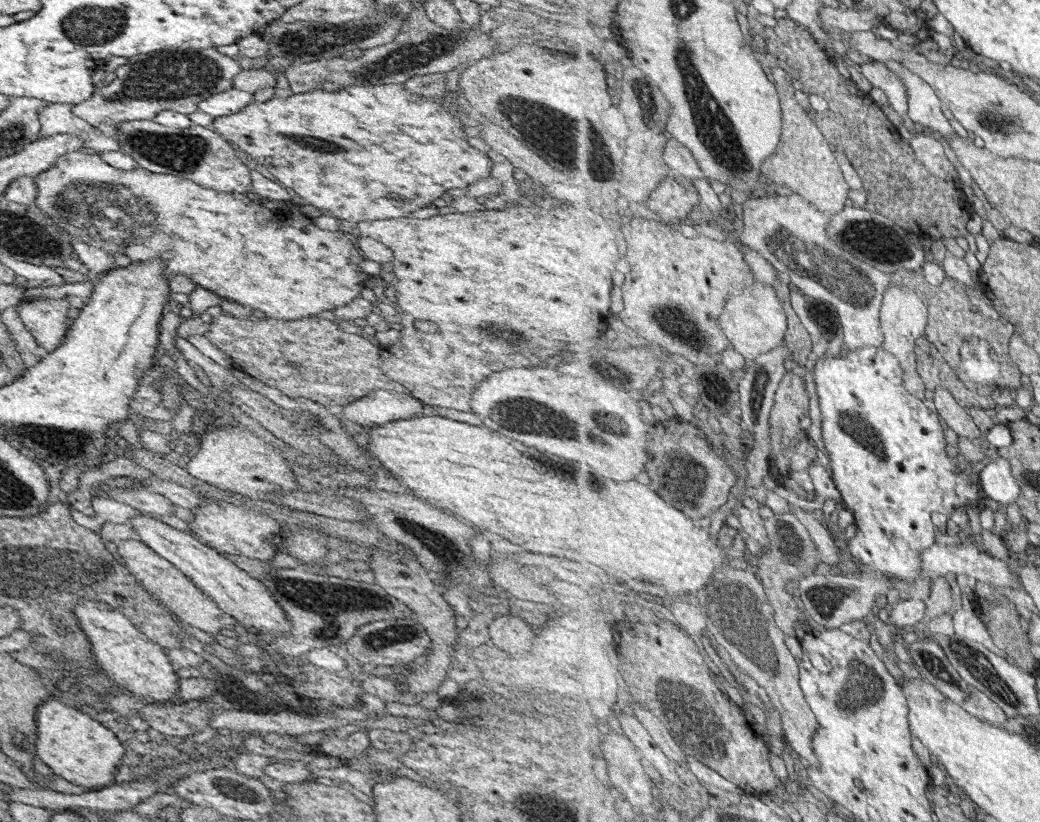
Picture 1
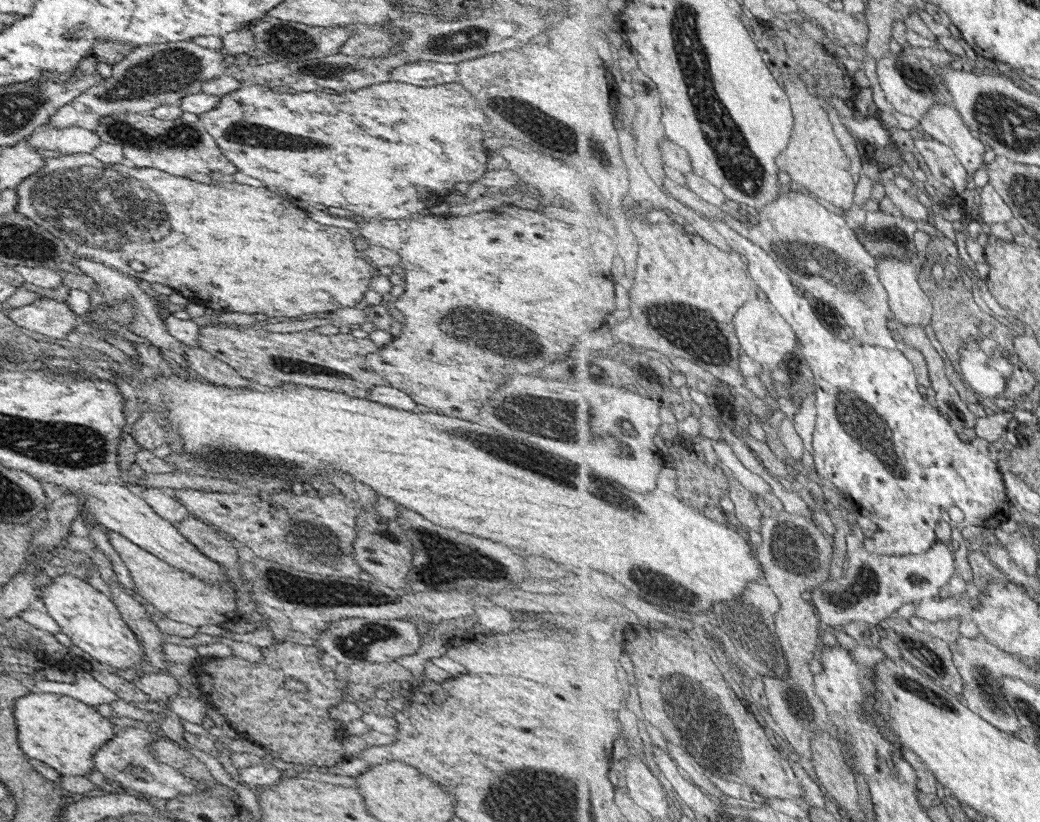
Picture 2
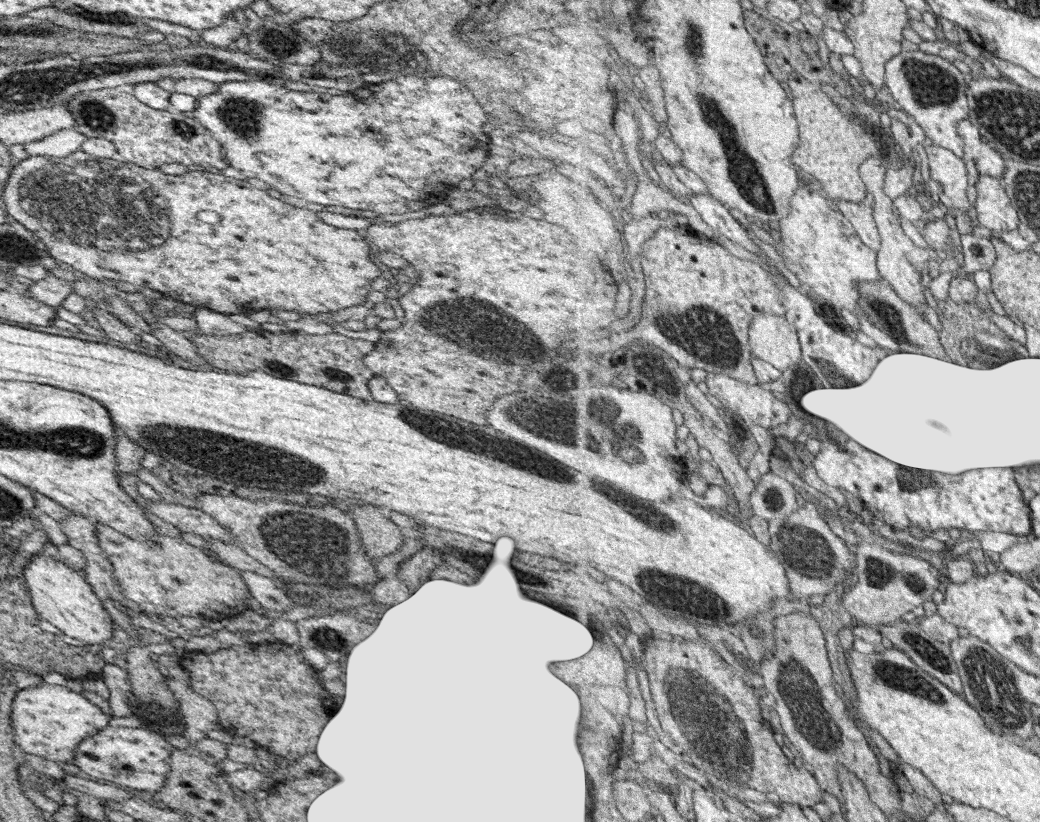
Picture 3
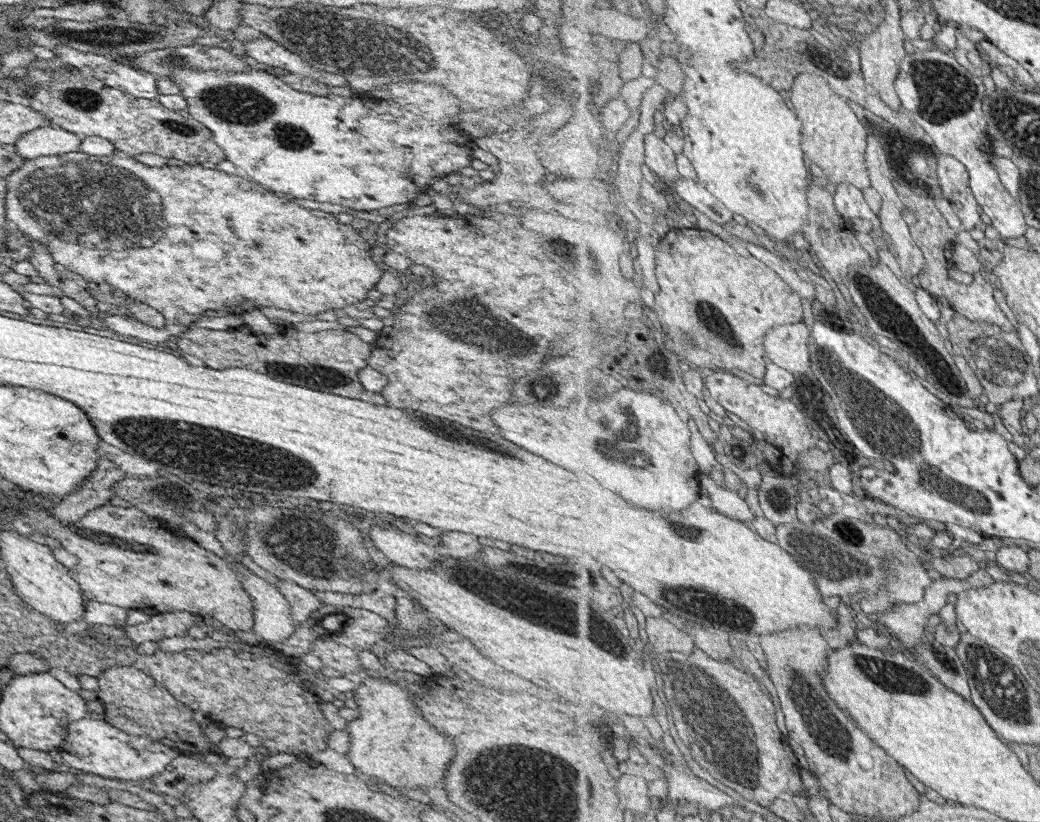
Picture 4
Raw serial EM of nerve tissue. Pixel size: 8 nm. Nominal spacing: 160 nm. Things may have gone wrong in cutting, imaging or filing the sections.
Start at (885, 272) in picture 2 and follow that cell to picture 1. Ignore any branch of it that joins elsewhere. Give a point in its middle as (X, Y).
(904, 320)

